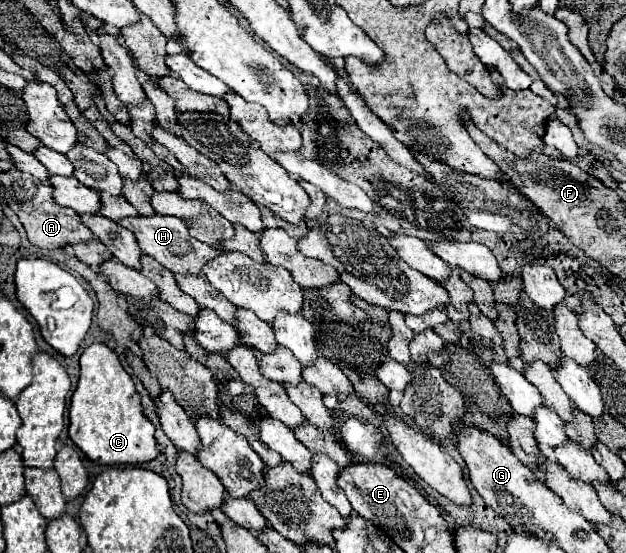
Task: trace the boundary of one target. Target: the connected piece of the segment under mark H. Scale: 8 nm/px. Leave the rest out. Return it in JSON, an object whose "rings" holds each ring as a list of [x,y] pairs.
{"rings":[[[133,216],[133,218],[123,218],[119,220],[119,224],[127,230],[131,230],[137,238],[139,248],[153,256],[161,266],[169,268],[171,272],[191,272],[191,274],[199,274],[203,264],[207,264],[207,260],[215,258],[221,250],[207,246],[195,238],[189,236],[189,228],[175,216]]]}

